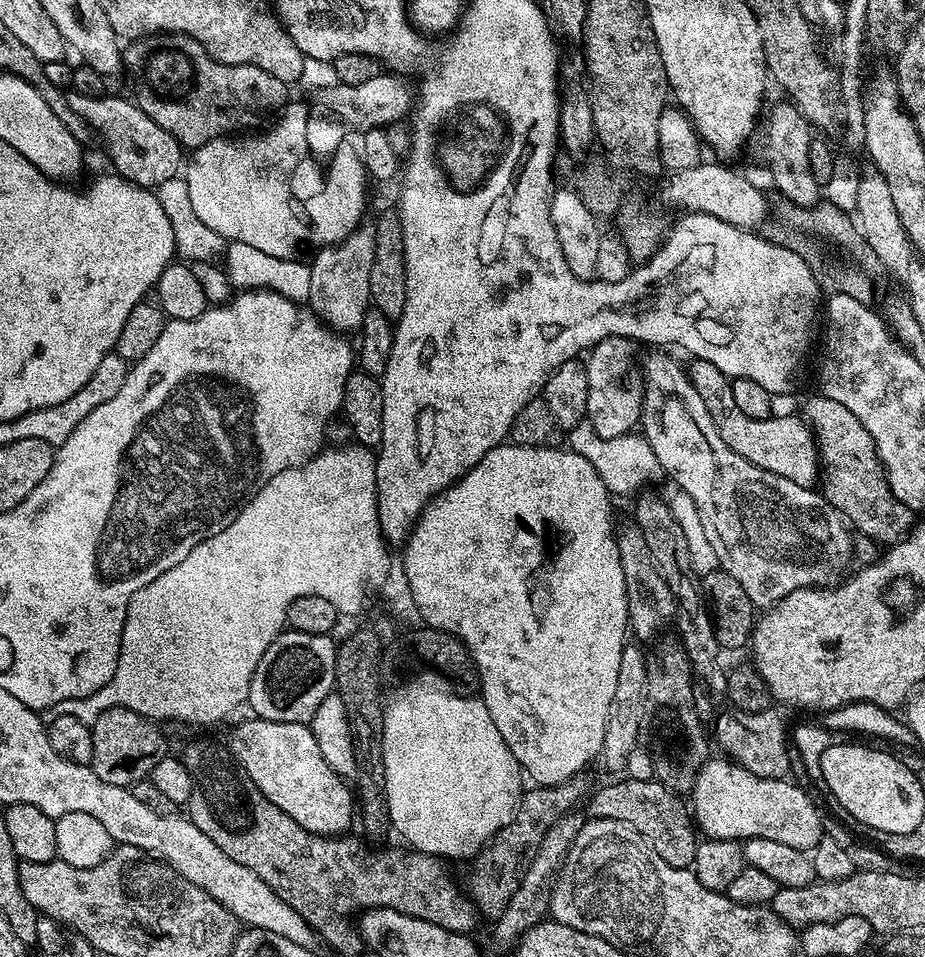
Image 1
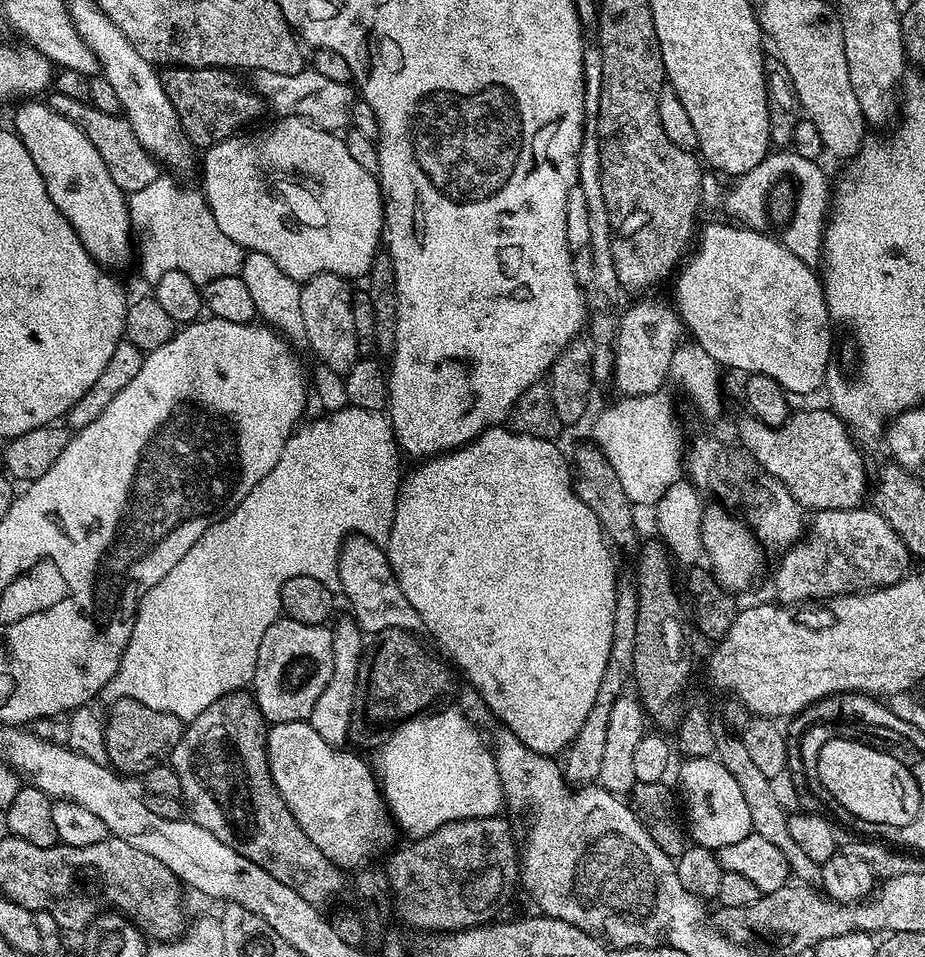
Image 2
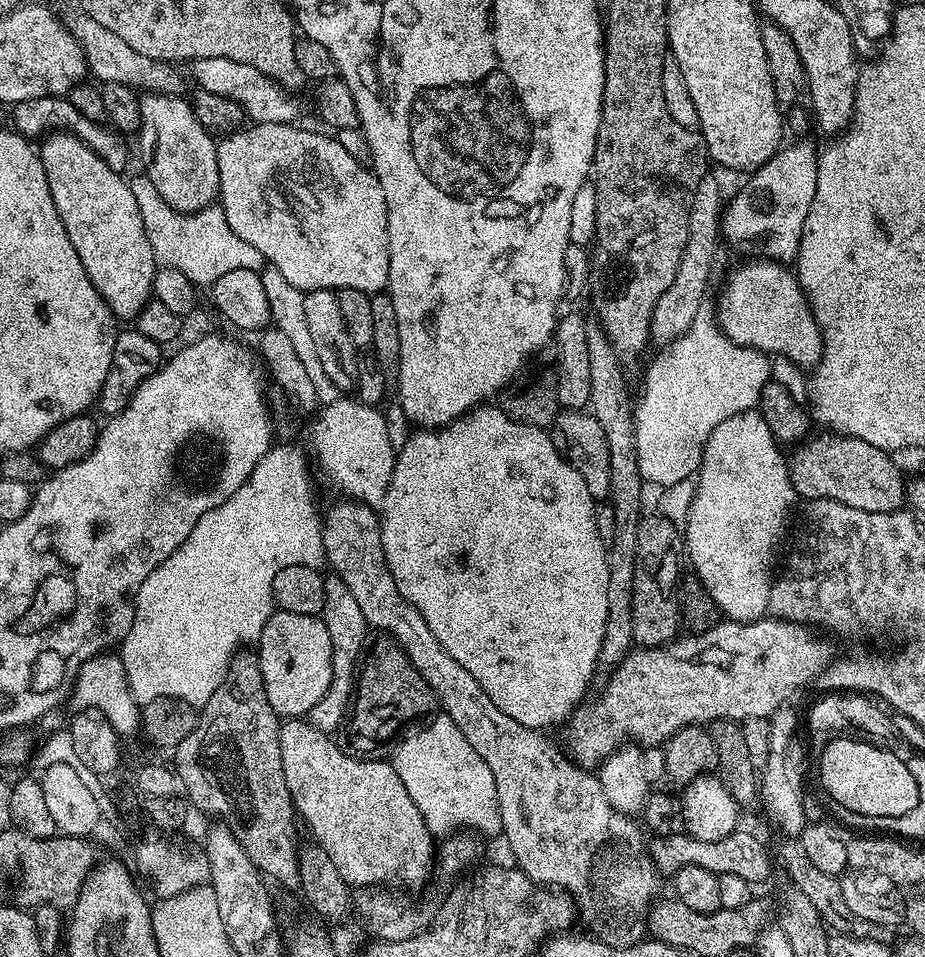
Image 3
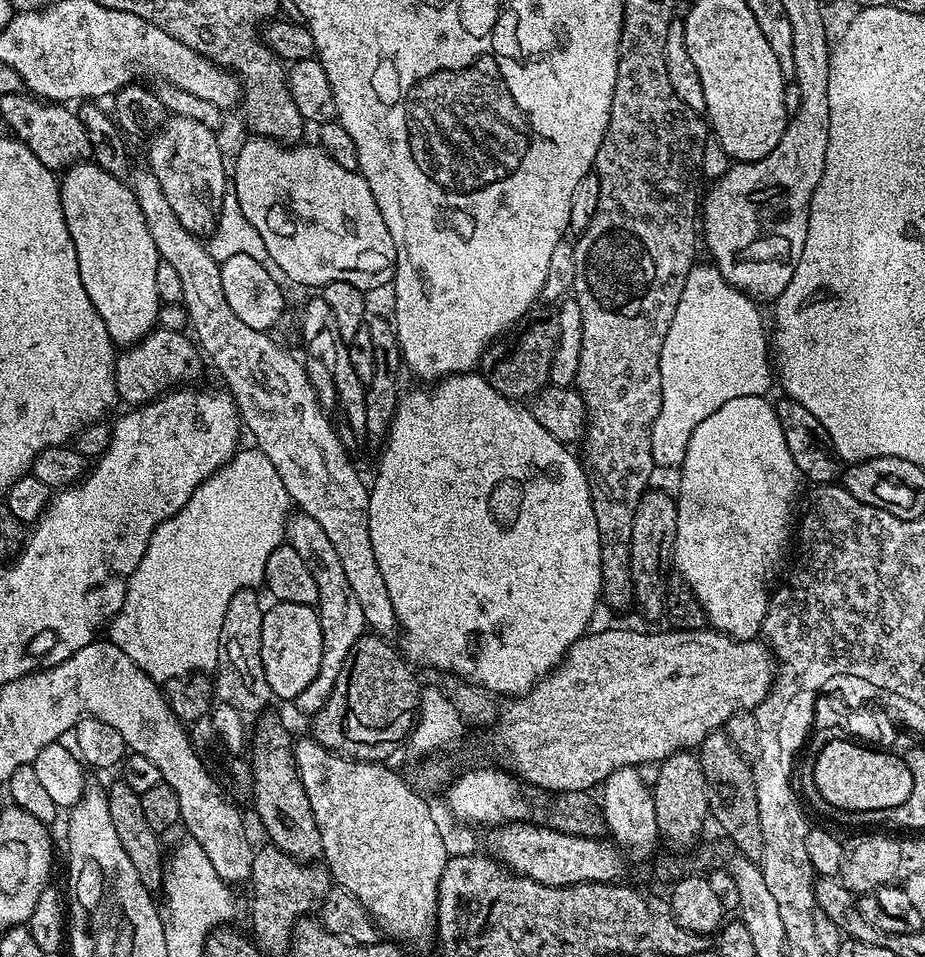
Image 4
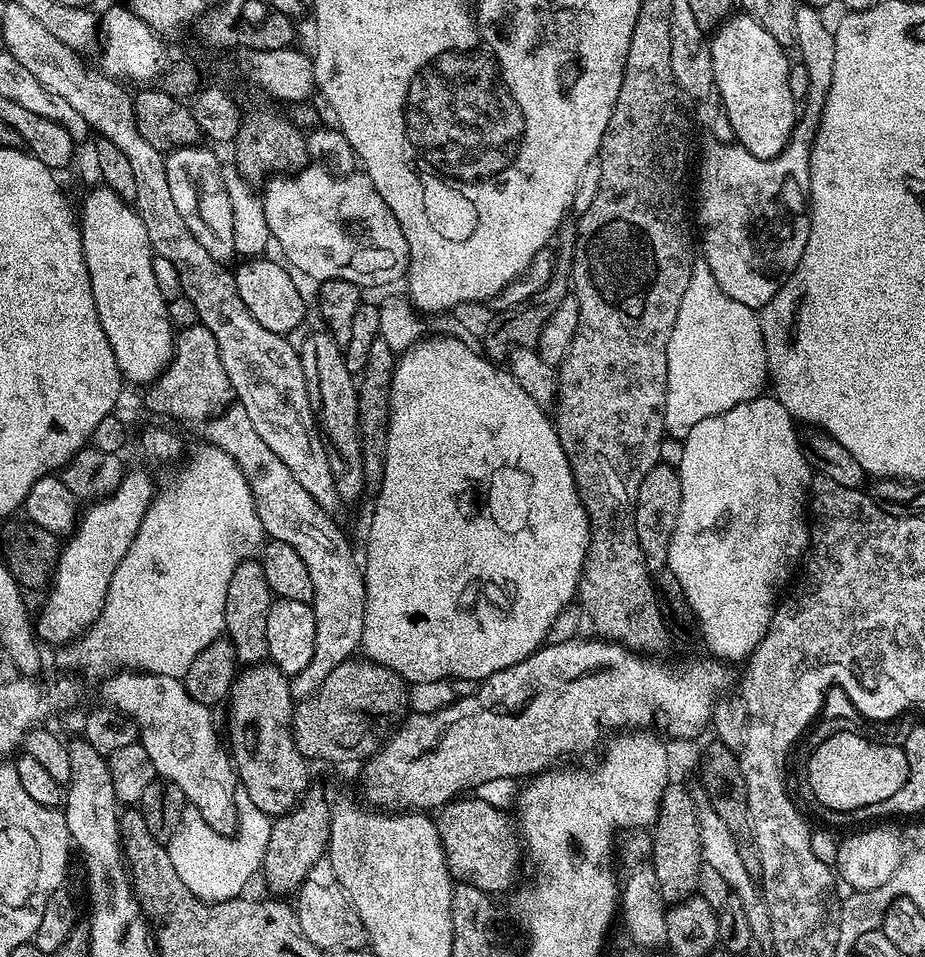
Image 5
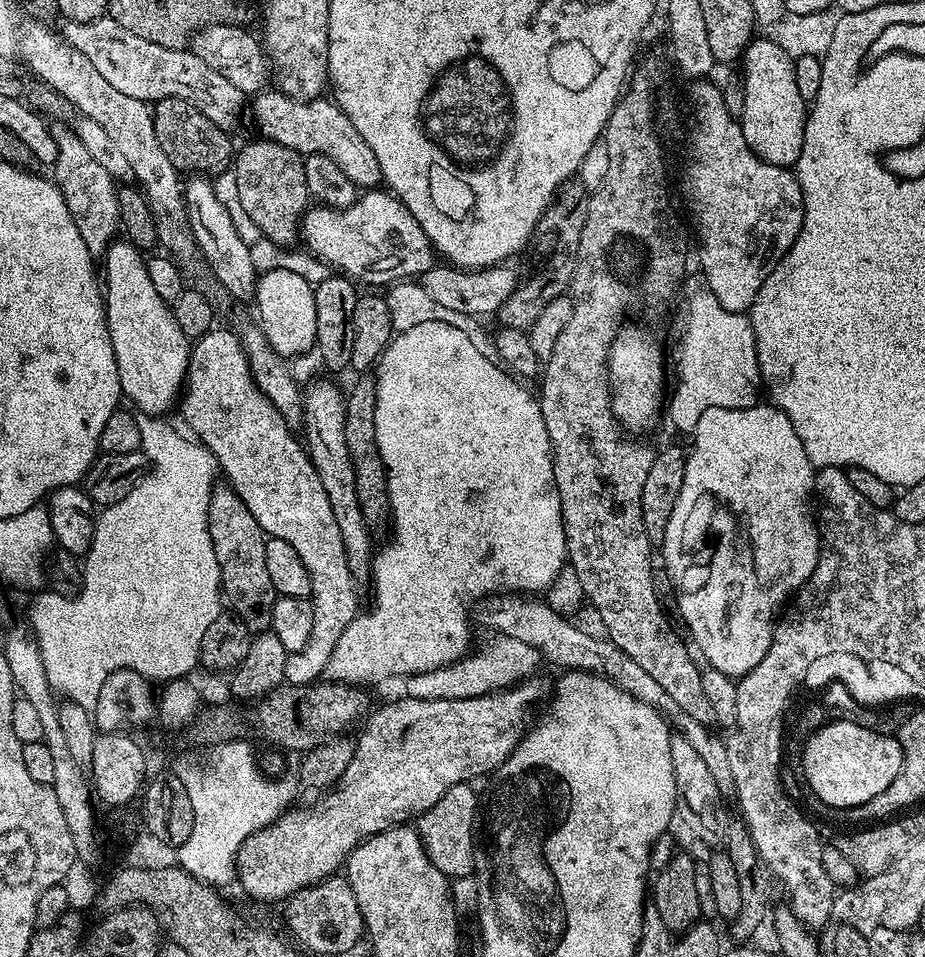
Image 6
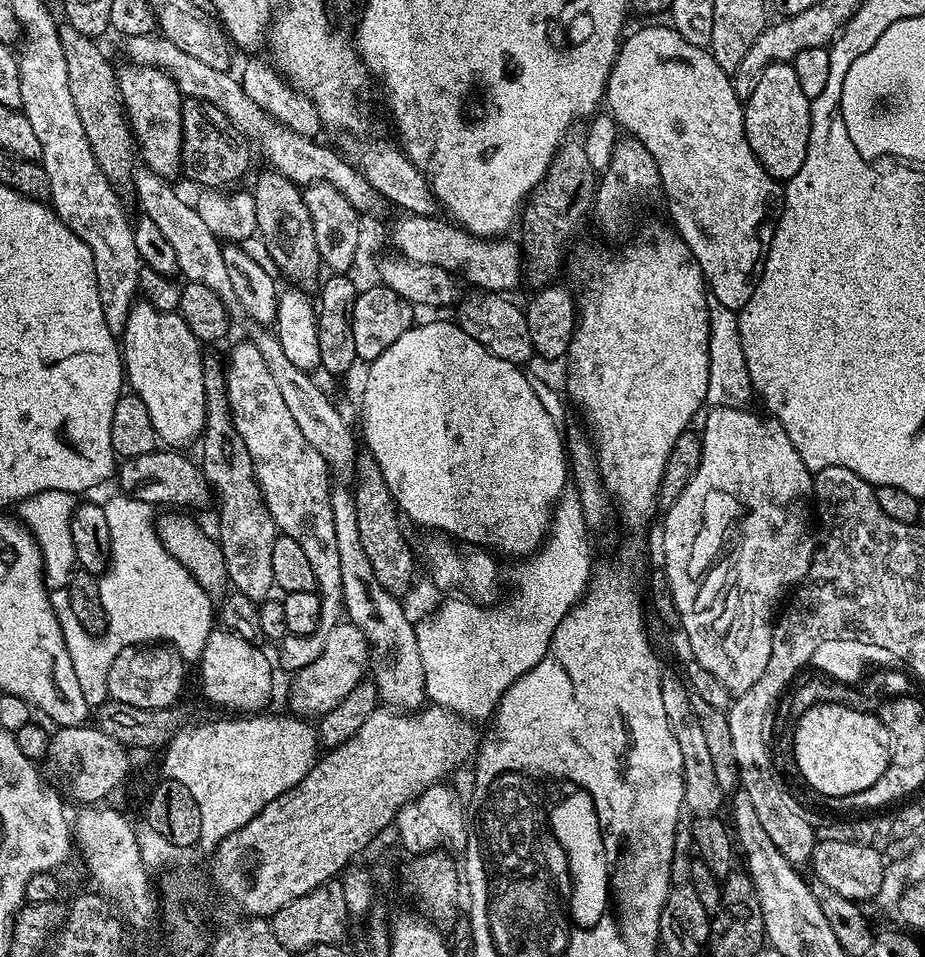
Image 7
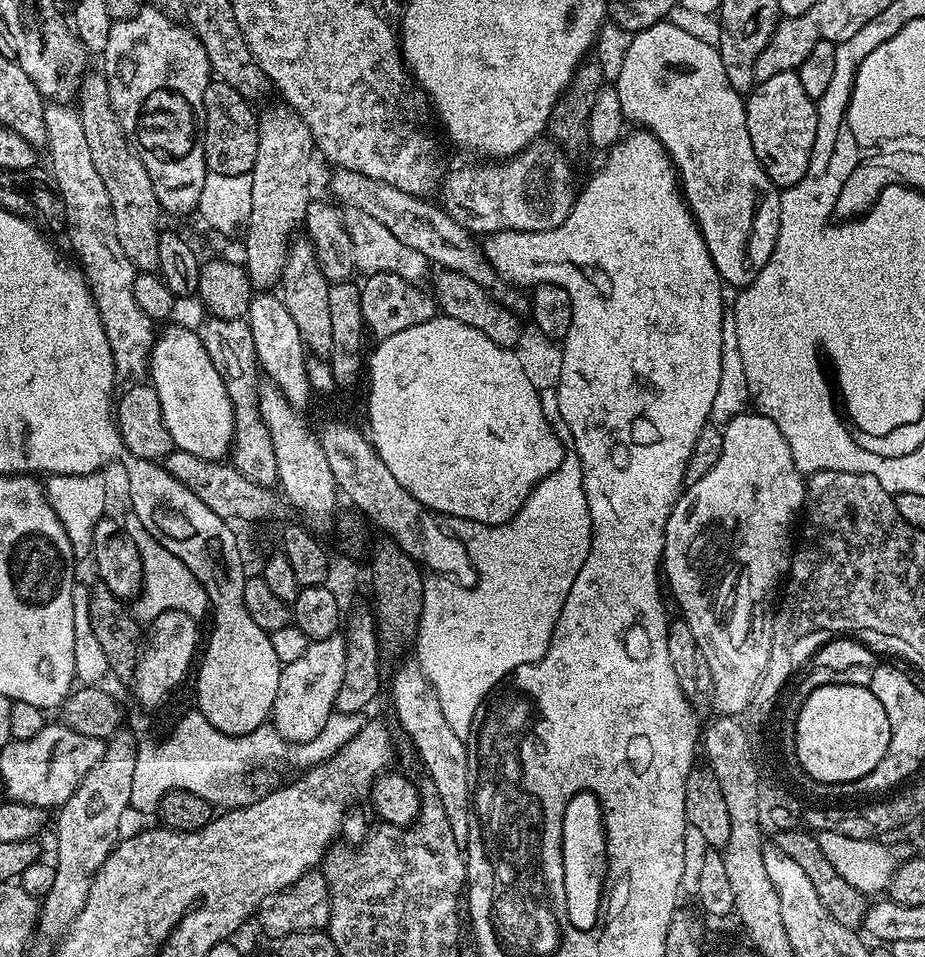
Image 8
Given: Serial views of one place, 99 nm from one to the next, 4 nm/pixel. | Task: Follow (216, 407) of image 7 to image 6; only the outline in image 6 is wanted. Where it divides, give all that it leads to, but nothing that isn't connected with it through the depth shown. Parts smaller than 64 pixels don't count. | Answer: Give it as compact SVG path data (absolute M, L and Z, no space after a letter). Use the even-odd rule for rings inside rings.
M231 486L213 488L208 507L208 529L214 542L214 558L218 558L220 586L227 607L228 604L232 607L229 609L248 627L249 633L271 629L277 594L274 582L270 582L270 573L266 571L266 534Z

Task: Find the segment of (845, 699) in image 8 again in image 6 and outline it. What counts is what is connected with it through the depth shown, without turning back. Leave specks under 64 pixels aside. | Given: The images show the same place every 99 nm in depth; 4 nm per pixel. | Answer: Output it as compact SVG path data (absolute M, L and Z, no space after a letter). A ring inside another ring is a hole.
M852 718L840 719L829 719L803 741L802 773L810 790L829 808L860 807L898 778L903 750L895 735L875 732Z

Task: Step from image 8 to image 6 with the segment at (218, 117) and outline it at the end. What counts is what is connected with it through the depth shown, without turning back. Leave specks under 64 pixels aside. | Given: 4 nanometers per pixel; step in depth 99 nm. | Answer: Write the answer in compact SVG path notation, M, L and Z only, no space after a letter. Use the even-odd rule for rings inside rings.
M162 98L155 101L152 108L154 134L158 134L158 146L166 153L166 158L181 174L213 174L229 167L234 156L234 147L228 141L229 133L219 128L206 114L198 111L194 105L187 104L182 98Z

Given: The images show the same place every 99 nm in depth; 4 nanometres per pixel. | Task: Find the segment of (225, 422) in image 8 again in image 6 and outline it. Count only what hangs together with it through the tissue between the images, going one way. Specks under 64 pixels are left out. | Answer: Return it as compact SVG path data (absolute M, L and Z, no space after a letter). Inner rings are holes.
M120 238L109 244L108 251L102 257L102 280L110 342L114 346L114 358L118 362L120 391L140 407L139 411L143 415L160 416L171 404L173 407L177 403L184 381L188 378L189 338L182 334L170 305L158 298L154 285L150 282L145 253L127 239Z

